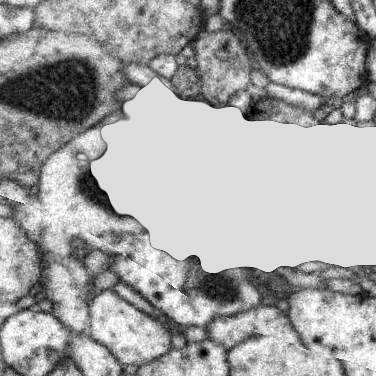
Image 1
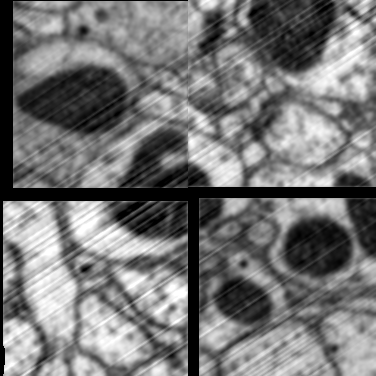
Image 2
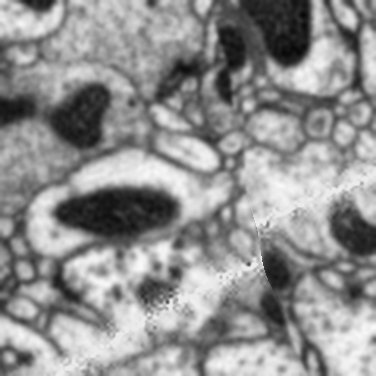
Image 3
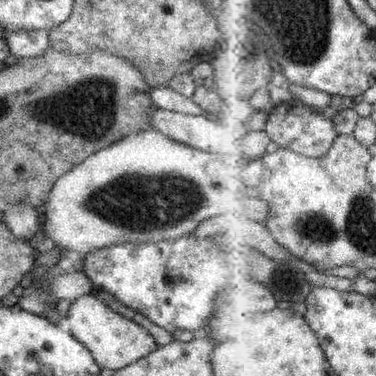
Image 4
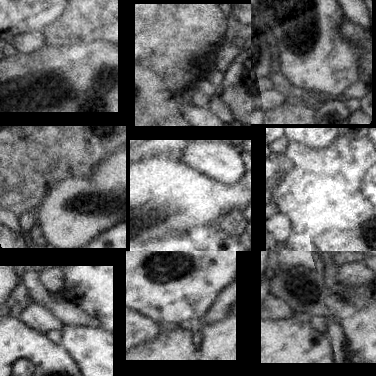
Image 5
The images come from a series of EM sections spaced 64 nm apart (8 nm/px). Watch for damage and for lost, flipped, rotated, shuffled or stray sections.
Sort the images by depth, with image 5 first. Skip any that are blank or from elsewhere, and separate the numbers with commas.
5, 3, 4, 1, 2

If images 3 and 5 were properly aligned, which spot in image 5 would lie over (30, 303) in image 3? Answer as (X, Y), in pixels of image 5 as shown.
(42, 314)

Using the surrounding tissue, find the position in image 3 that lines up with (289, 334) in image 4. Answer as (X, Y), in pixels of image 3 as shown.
(280, 360)

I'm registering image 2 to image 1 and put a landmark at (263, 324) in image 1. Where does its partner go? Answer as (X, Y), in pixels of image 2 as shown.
(291, 342)

